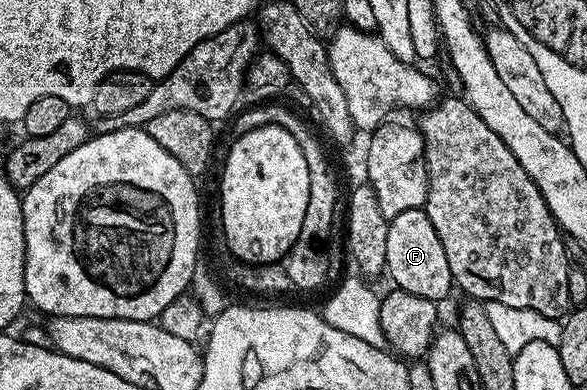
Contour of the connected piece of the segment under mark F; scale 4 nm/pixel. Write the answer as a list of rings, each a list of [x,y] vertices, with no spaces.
[[[423,209],[402,212],[402,216],[391,218],[386,232],[386,264],[387,277],[392,277],[399,289],[414,292],[414,296],[440,304],[454,290],[446,248],[442,248],[442,240],[438,240],[438,232],[434,232],[434,224],[430,224]]]

